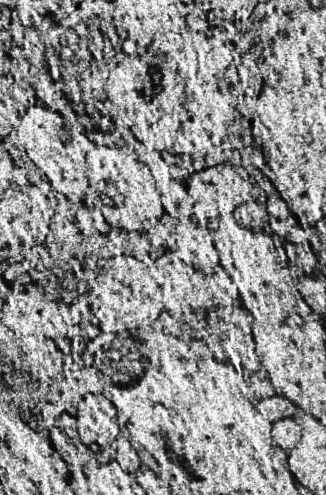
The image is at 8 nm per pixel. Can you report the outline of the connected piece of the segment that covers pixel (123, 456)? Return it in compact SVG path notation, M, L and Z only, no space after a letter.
M123 435L115 437L115 461L121 465L125 473L133 473L141 465L135 449L125 441Z

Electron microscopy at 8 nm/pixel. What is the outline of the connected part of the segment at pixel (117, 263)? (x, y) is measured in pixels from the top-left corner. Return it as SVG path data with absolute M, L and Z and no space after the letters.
M133 255L109 257L103 263L91 287L89 303L91 303L91 313L95 315L101 331L105 333L149 329L163 311L163 297L157 279L153 277L151 269Z

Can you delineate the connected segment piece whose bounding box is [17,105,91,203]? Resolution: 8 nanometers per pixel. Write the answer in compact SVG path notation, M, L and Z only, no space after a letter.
M29 105L25 113L19 117L17 139L25 147L29 159L49 177L49 183L55 191L63 193L73 203L85 199L89 191L89 183L83 173L83 155L91 147L91 143L83 133L65 125L59 113L53 113L43 105Z

